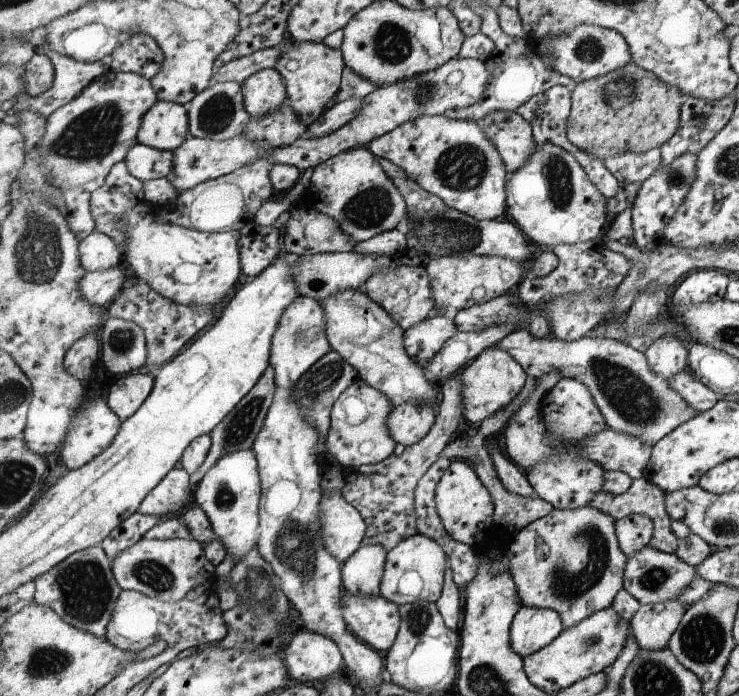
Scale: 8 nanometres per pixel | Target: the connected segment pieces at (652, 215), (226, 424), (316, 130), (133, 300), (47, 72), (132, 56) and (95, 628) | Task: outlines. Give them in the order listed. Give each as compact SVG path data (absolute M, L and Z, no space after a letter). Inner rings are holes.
M684 154L669 166L660 166L653 176L642 184L632 206L633 240L642 251L655 252L662 244L667 243L666 228L685 203L691 186L697 180L697 164L698 154Z
M272 365L265 370L265 374L261 376L261 380L257 382L255 388L237 404L237 406L229 412L225 417L225 420L210 432L213 444L205 461L205 464L201 466L201 472L197 472L190 477L190 482L193 485L193 489L203 480L203 477L215 464L222 460L223 456L233 454L239 450L245 450L247 448L253 448L255 440L261 429L263 428L266 416L270 411L270 406L274 401L275 394L277 394L277 382L276 382L276 370Z
M359 98L336 102L308 126L309 132L306 136L323 138L337 132L341 126L351 122L355 118L355 114L359 114L361 106L363 106L363 99L359 100Z
M143 280L125 286L107 310L111 318L137 322L139 326L145 328L147 348L149 348L149 362L147 362L146 371L150 369L155 376L161 368L180 355L187 348L187 344L191 344L195 340L195 336L203 330L203 327L209 326L214 318L213 313L216 314L219 311L213 306L195 304L188 306L169 301Z
M37 51L33 60L25 67L23 78L25 78L25 88L29 95L38 97L54 85L55 65L49 55Z
M139 32L131 40L115 48L111 54L112 73L137 73L145 78L152 79L161 72L165 53L153 36Z
M95 546L77 552L34 581L36 603L55 609L69 624L106 638L107 626L123 589L115 578L113 564L103 547Z

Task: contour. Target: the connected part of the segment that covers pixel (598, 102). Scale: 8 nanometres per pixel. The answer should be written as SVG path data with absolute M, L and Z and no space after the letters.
M635 61L629 66L621 68L593 80L580 82L572 92L572 111L569 117L569 140L583 152L597 156L599 160L607 160L609 156L619 156L626 152L644 153L661 148L669 142L681 124L682 106L686 96L677 86L666 83L653 72L641 68Z

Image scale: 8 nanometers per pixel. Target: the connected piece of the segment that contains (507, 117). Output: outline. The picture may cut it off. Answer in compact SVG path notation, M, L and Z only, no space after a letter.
M517 111L493 112L482 120L481 125L499 149L509 174L519 170L535 154L534 128Z

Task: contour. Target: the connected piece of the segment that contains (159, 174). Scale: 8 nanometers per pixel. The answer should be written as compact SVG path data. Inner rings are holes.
M141 143L131 148L125 164L138 179L147 181L170 176L174 151L163 151Z

